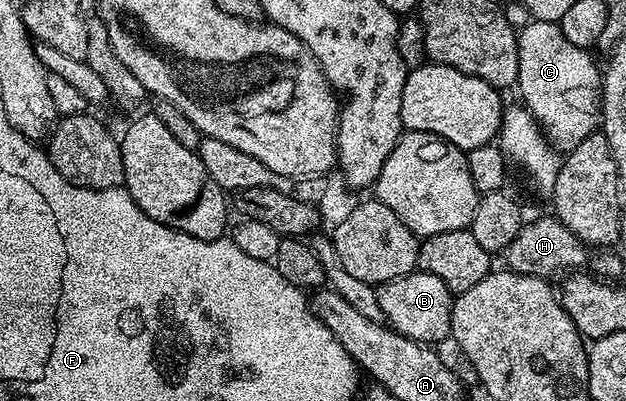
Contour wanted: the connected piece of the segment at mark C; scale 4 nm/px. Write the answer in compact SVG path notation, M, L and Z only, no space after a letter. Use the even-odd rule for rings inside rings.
M528 21L524 30L518 31L519 40L519 80L517 91L521 102L527 107L532 117L536 119L544 137L553 145L555 150L566 152L577 148L585 136L596 133L601 122L601 70L595 67L591 59L590 49L582 50L577 44L569 44L554 22Z

